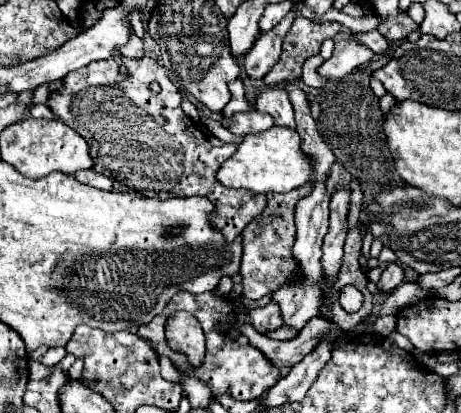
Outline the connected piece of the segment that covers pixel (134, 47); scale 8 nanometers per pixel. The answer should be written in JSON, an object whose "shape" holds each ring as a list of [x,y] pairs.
{"shape":[[[136,35],[130,37],[130,43],[126,43],[126,47],[122,47],[120,51],[124,57],[132,57],[132,59],[142,59],[144,57],[144,49],[142,49],[142,39],[138,39]]]}

